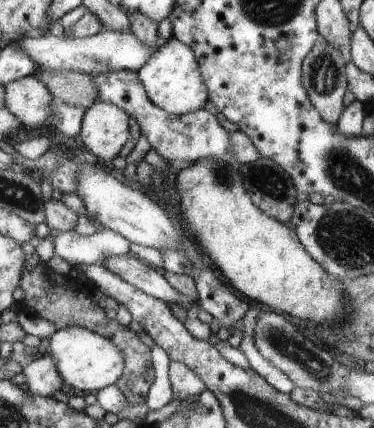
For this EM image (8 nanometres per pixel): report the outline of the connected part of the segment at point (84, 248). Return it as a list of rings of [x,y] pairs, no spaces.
[[[45,223],[38,224],[32,244],[37,245],[48,237],[54,243],[53,253],[70,266],[98,264],[108,255],[128,254],[130,251],[130,241],[110,229],[84,236],[75,230],[55,233]]]

